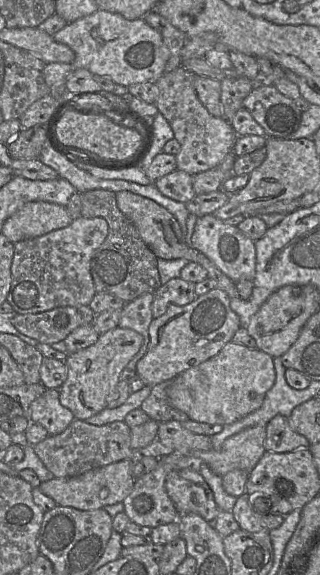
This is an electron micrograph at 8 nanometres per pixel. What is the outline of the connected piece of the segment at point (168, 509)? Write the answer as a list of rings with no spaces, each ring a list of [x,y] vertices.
[[[174,452],[170,455],[159,457],[156,467],[135,479],[133,489],[130,494],[122,501],[124,512],[129,520],[135,524],[154,528],[163,524],[176,522],[178,512],[176,511],[173,502],[169,498],[165,489],[165,479],[168,473],[185,468],[195,468],[197,463],[191,458]]]

